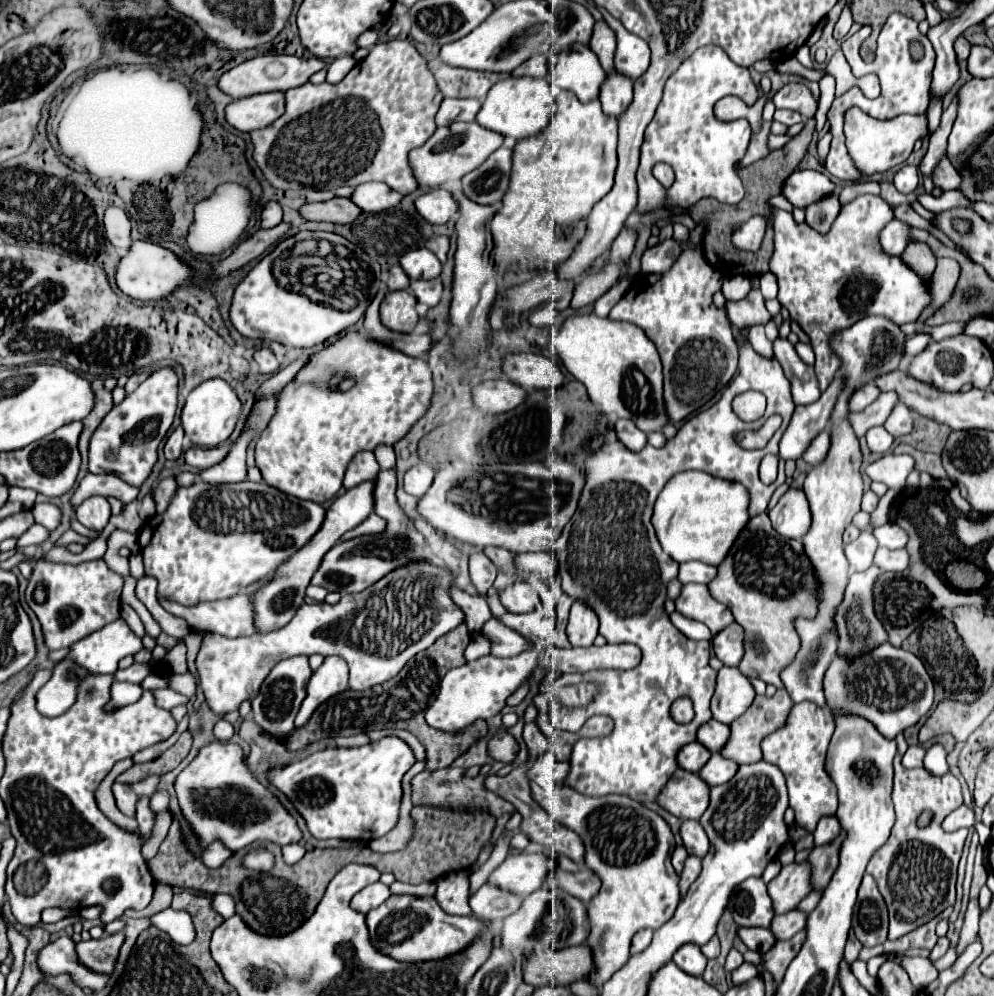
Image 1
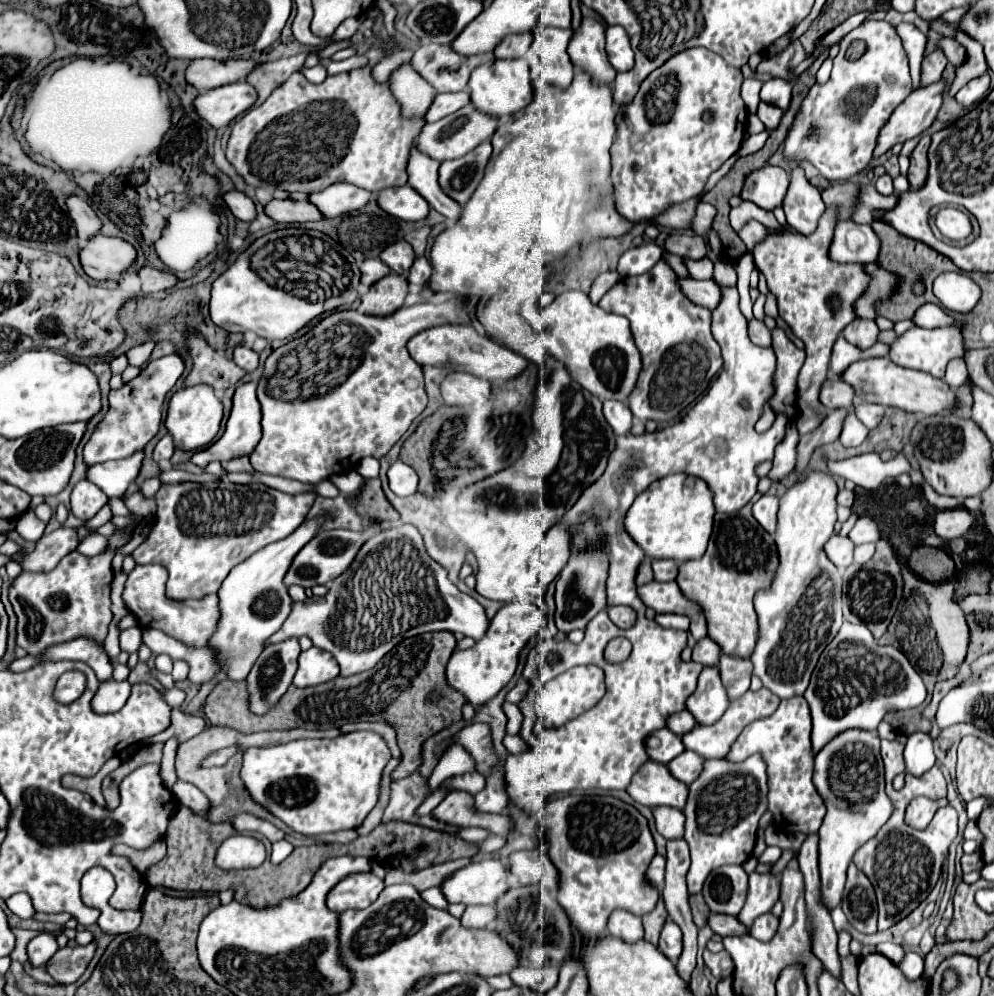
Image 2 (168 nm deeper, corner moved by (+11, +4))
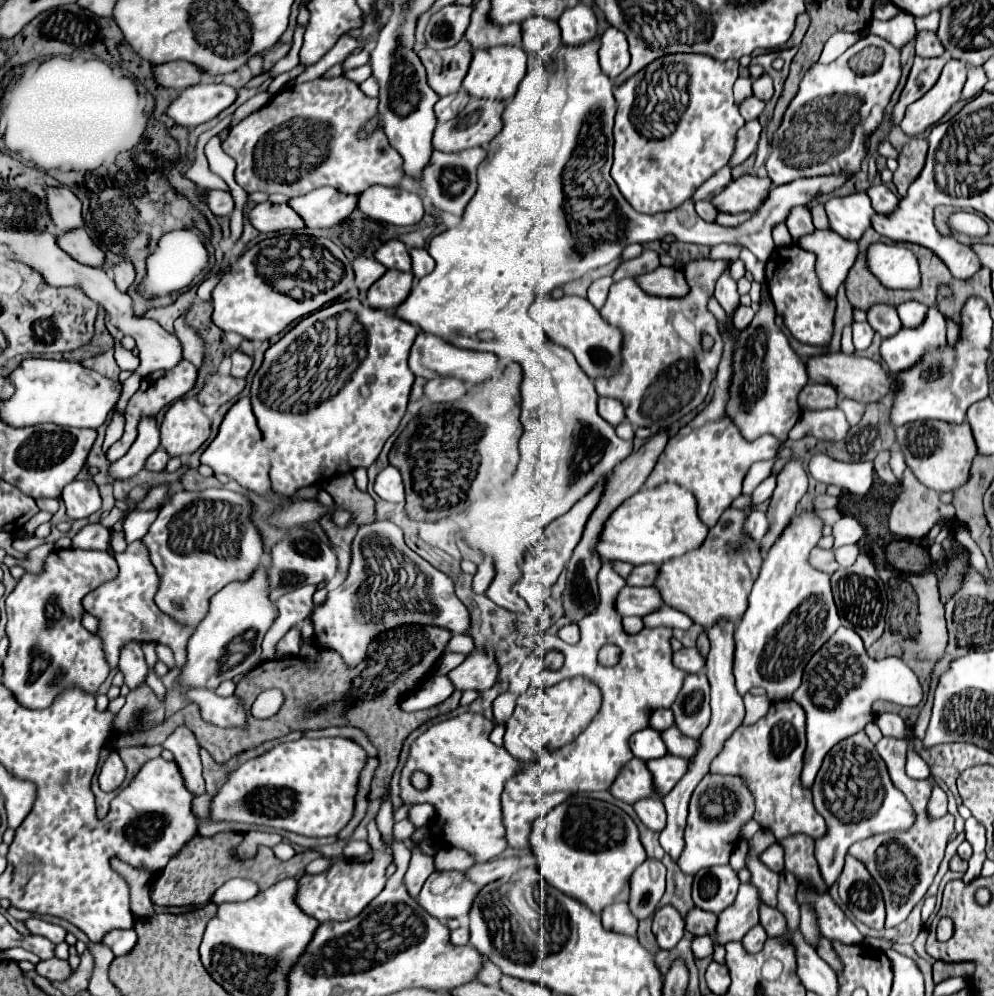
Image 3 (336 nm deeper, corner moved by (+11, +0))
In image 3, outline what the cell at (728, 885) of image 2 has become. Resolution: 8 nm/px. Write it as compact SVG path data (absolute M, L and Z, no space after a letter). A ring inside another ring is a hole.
M711 866L693 876L693 902L697 908L719 914L733 904L739 878L731 866Z

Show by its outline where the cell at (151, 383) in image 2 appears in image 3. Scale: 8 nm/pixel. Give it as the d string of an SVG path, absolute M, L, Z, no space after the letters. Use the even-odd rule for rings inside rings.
M187 360L179 362L179 364L177 364L175 368L171 368L171 370L165 370L165 372L157 372L157 374L145 376L145 378L141 380L139 390L137 390L137 392L129 398L129 402L127 402L125 432L123 432L123 436L109 448L107 460L109 460L109 462L117 462L117 460L129 450L129 446L133 444L133 438L137 438L137 422L139 422L139 418L141 418L143 414L153 416L153 414L157 414L163 406L167 406L167 404L175 402L177 398L185 396L185 394L195 386L195 380L197 380L197 368L195 368L191 362L187 362Z

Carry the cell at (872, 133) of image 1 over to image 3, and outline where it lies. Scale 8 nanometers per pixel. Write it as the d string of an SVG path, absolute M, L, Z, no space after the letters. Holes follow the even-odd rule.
M949 60L937 84L923 98L913 102L913 106L909 106L901 122L901 128L905 130L905 134L909 136L921 134L929 126L937 124L949 112L949 108L961 100L961 90L965 82L967 82L965 62Z

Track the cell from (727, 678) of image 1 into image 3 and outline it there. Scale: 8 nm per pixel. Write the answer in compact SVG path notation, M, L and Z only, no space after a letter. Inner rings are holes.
M703 672L689 674L683 682L681 692L671 704L677 728L689 736L699 738L709 724L709 682Z

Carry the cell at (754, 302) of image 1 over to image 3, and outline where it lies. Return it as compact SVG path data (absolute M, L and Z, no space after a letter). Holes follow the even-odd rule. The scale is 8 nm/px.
M659 266L657 270L637 276L635 282L653 296L685 296L689 292L689 286L685 282L685 276L681 270Z

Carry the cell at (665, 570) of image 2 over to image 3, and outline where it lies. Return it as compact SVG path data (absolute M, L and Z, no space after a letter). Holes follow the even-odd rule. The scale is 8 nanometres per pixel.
M641 564L631 570L631 574L625 578L625 584L627 586L653 586L653 578L657 578L657 566Z

